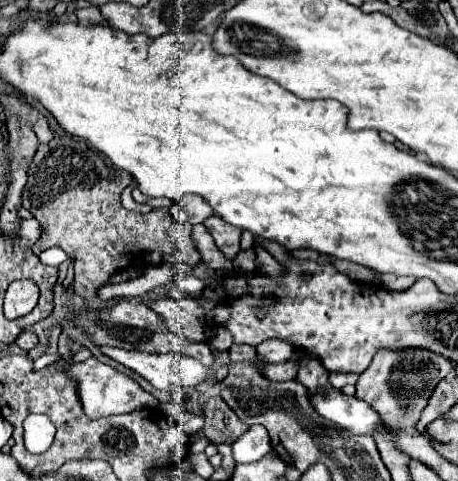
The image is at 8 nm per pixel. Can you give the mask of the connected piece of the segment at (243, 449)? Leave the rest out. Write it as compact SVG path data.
M252 425L240 439L232 443L236 463L252 463L270 451L270 437L262 425Z

